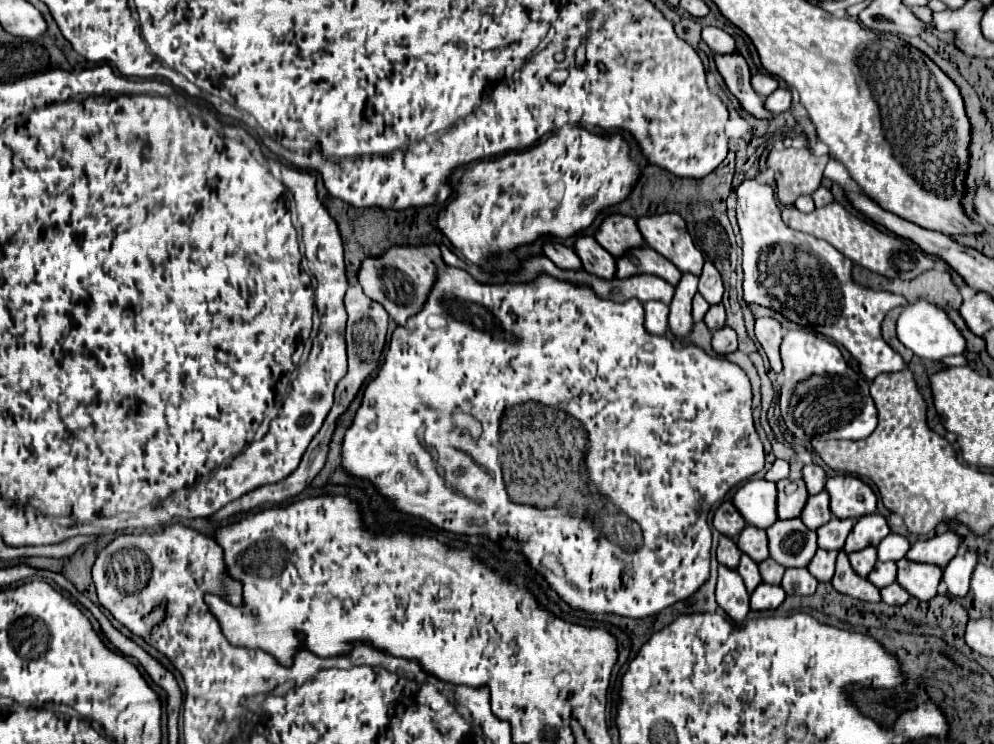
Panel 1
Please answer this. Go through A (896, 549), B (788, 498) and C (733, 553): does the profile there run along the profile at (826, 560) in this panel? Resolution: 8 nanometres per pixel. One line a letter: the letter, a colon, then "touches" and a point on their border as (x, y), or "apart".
A: apart
B: apart
C: apart

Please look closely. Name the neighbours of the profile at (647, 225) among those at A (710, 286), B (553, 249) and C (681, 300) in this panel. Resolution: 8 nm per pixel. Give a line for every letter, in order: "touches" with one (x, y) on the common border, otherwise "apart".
A: touches (700, 268)
B: apart
C: touches (690, 273)

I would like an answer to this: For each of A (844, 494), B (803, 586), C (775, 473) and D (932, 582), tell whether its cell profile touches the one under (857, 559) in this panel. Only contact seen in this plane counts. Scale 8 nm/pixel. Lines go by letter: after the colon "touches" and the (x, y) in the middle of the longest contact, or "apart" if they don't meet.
A: apart
B: apart
C: apart
D: apart

